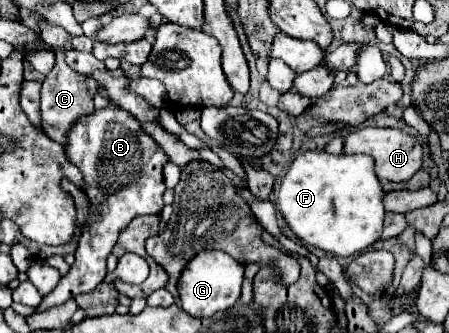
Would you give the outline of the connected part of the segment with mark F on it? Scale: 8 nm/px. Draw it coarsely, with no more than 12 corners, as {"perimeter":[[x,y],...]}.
{"perimeter":[[299,154],[279,212],[331,256],[379,240],[371,156]]}

